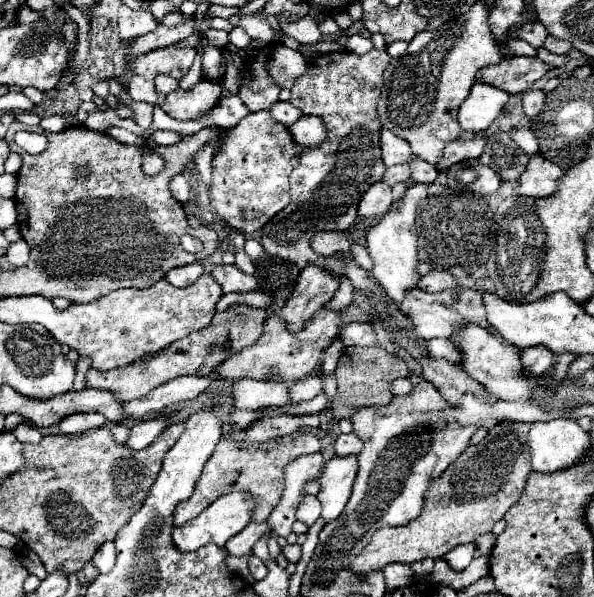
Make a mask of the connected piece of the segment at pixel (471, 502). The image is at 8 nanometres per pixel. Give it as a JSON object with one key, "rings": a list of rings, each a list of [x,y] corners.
{"rings":[[[507,420],[489,428],[487,436],[477,446],[469,446],[447,468],[447,474],[443,474],[443,478],[439,478],[439,482],[431,486],[431,494],[427,494],[427,506],[423,508],[423,514],[419,514],[419,518],[415,518],[415,522],[409,522],[407,526],[377,530],[371,542],[365,546],[365,550],[351,562],[351,570],[365,574],[369,570],[383,568],[389,562],[411,564],[423,558],[443,558],[451,548],[459,544],[469,544],[477,536],[491,532],[493,524],[505,516],[505,512],[513,506],[513,502],[521,496],[525,488],[529,474],[529,444],[527,444],[529,428],[531,424],[527,422],[507,422]]]}

